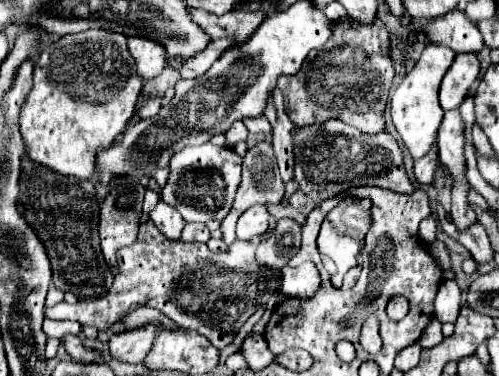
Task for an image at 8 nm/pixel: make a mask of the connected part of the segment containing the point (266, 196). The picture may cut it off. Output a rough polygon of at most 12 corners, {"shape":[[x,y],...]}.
{"shape":[[258,141],[244,155],[242,183],[222,221],[236,239],[238,217],[256,203],[280,203],[284,183],[272,145]]}

